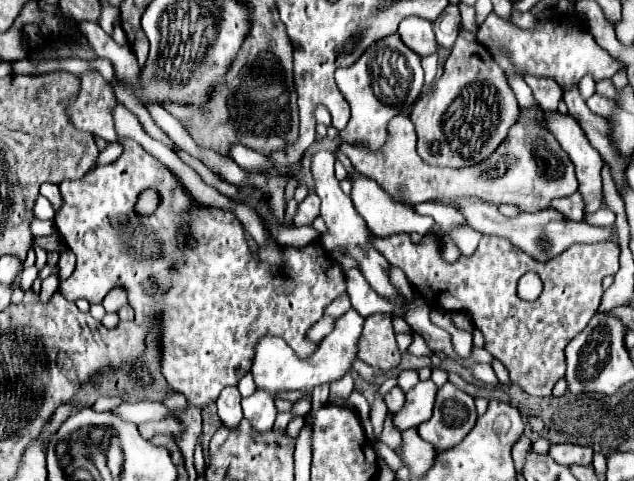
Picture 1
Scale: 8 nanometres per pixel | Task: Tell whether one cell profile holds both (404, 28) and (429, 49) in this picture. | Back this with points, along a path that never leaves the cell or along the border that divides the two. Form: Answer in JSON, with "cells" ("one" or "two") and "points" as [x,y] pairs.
{"cells":"one","points":[[418,37]]}

